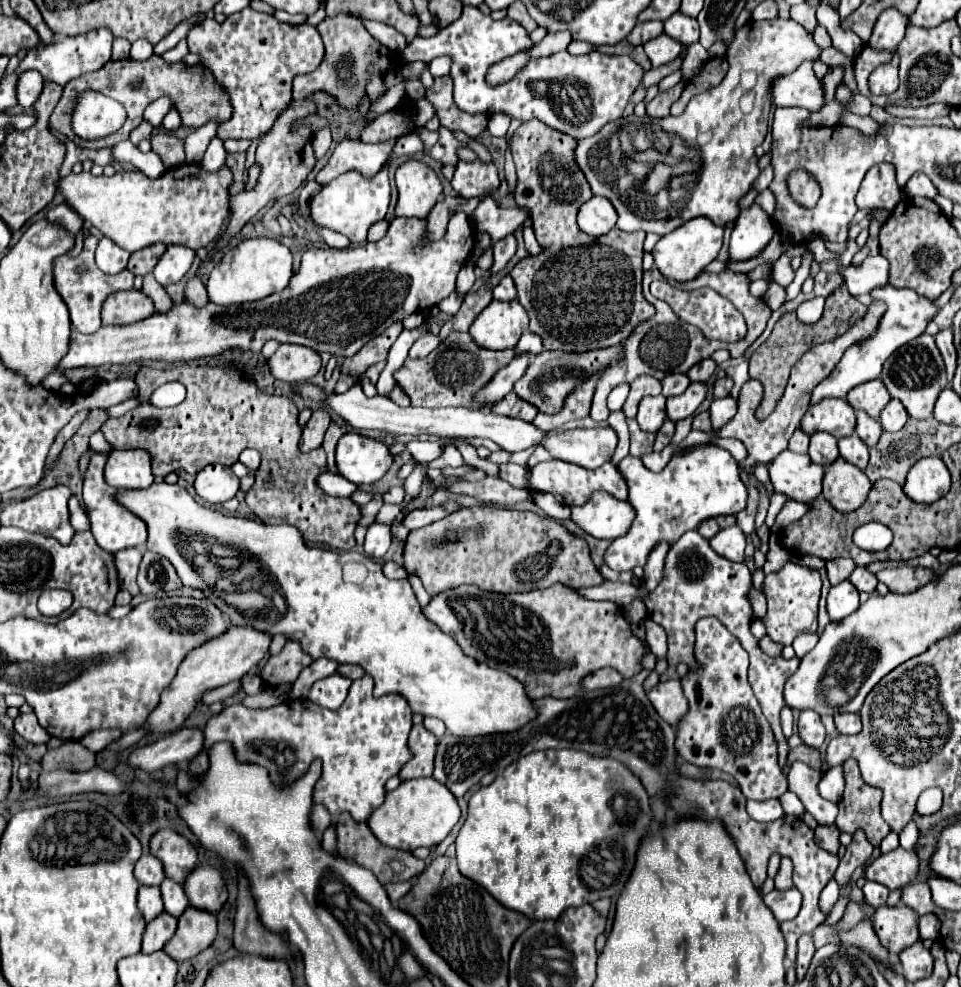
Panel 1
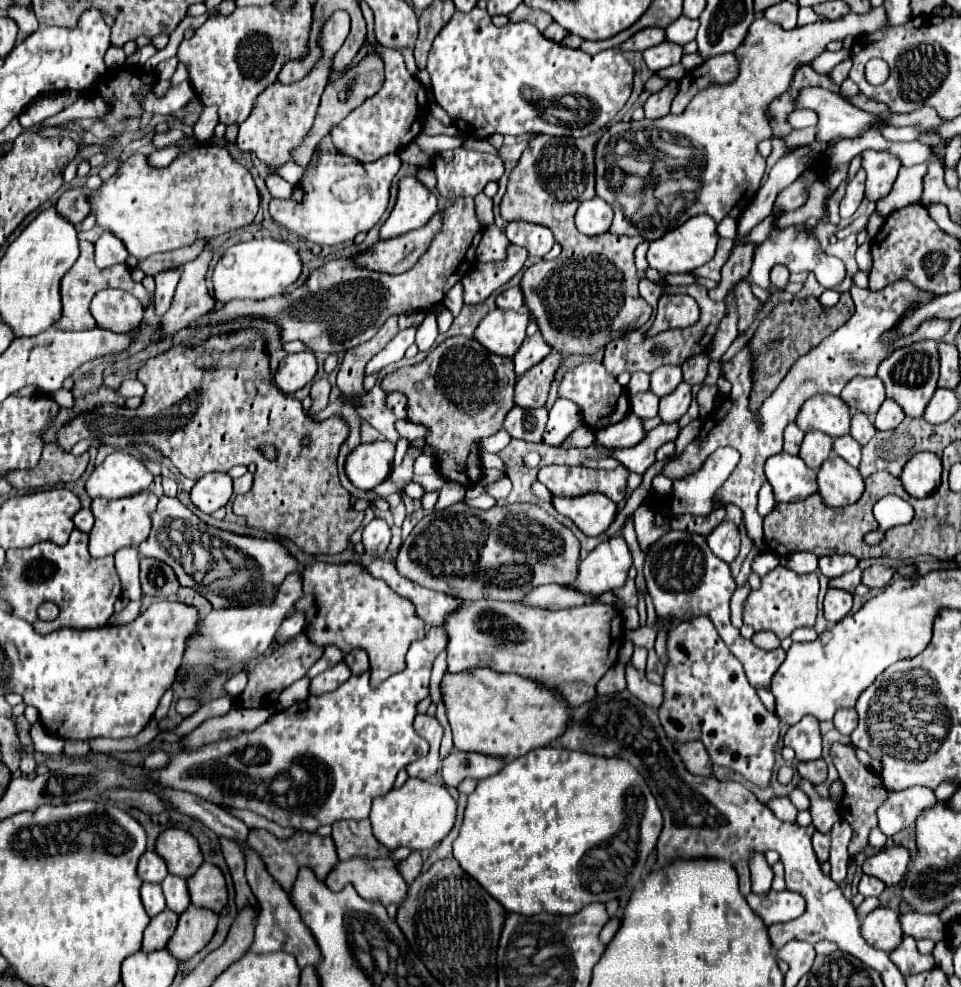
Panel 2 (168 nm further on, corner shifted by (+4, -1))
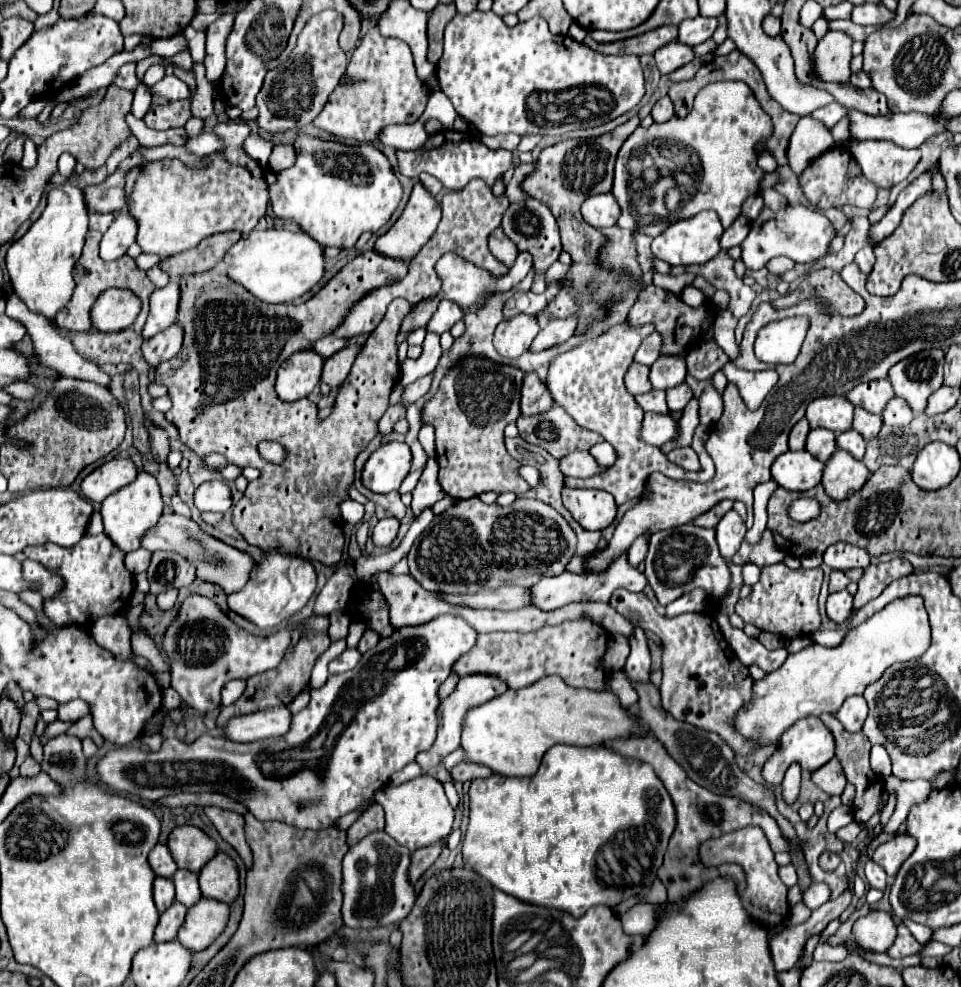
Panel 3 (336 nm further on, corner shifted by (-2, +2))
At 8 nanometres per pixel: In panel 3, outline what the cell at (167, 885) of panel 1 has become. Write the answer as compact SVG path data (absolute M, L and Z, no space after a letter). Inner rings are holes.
M176 870L176 874L172 876L172 882L176 886L176 900L180 904L190 908L202 898L200 888L198 888L198 874L190 870Z

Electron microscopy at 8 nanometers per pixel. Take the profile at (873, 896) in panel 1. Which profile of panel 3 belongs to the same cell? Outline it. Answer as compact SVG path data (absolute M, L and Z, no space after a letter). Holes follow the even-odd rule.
M872 860L866 864L866 882L870 884L870 888L876 888L876 890L886 888L886 872Z

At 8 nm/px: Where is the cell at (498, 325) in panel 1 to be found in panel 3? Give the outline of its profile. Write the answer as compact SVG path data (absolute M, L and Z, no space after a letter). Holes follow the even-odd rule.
M518 314L514 318L502 320L496 326L494 346L502 358L514 360L530 348L538 330L540 330L540 326L536 322L536 316Z

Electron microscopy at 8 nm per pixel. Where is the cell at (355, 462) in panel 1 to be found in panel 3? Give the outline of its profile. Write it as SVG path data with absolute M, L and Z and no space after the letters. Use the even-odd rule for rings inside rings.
M386 442L370 454L362 468L362 484L372 490L386 494L398 490L410 470L410 448L404 442Z

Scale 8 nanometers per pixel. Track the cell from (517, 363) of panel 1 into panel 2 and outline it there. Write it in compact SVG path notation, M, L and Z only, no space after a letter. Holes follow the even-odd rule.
M536 331L532 337L526 337L520 351L514 355L514 365L516 365L516 375L520 377L524 371L540 363L552 349L544 343L542 333Z

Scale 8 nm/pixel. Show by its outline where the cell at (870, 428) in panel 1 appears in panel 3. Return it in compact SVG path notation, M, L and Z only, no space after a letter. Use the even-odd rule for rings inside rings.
M856 408L854 412L854 430L860 432L864 436L864 440L872 440L878 432L880 432L880 426L882 426L882 418L878 414L870 414L862 408Z

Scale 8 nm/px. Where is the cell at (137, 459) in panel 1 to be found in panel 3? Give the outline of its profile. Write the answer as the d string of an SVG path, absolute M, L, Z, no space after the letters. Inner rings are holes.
M112 458L82 480L82 494L92 502L102 502L116 490L132 484L138 468L130 458Z

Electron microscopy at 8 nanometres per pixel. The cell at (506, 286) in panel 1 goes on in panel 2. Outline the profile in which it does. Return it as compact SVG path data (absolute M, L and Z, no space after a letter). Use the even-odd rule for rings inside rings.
M510 287L510 289L506 289L504 293L500 293L496 297L496 307L498 309L514 309L514 311L518 311L518 309L522 309L522 305L524 305L524 295L522 295L520 287Z

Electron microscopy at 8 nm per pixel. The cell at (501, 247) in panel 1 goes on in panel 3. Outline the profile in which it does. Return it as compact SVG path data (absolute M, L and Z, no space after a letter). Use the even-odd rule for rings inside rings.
M520 252L516 258L516 264L504 274L504 276L492 276L488 270L478 268L462 258L458 258L456 254L444 254L438 264L436 264L436 272L442 278L442 290L440 290L440 298L448 298L452 302L458 302L460 308L470 308L474 306L478 300L482 300L482 296L490 296L490 294L498 294L498 292L506 292L510 288L514 288L520 280L524 280L524 276L528 274L528 270L532 268L532 254L528 252Z

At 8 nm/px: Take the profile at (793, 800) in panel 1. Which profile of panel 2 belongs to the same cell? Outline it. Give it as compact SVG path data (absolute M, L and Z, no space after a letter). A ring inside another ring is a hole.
M796 789L796 791L792 791L788 797L792 799L792 803L794 803L794 805L796 805L800 811L804 811L804 809L810 809L810 799L808 799L808 795L806 795L804 791Z

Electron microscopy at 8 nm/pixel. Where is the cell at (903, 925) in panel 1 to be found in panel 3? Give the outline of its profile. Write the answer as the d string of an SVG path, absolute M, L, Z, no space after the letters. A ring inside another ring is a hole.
M872 910L868 916L856 920L852 934L856 934L856 940L864 946L864 950L886 952L896 940L898 930L894 918L888 912Z

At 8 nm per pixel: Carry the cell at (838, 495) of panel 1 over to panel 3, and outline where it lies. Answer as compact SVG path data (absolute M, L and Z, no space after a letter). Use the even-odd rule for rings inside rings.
M836 450L832 458L824 464L822 486L832 500L842 502L850 498L850 494L858 492L868 480L868 476L870 472L860 460L856 460L844 450Z

